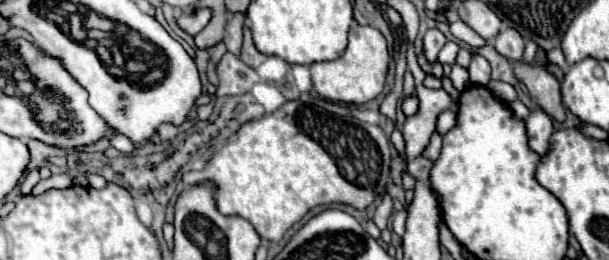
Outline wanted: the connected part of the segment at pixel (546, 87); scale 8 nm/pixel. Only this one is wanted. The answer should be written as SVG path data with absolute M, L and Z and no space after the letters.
M525 60L513 62L513 72L515 72L517 80L521 80L527 86L533 102L537 102L557 122L565 120L565 108L561 104L559 80L551 72L547 72L543 66L527 64Z

